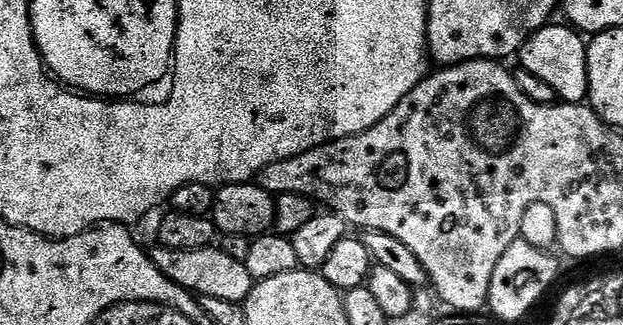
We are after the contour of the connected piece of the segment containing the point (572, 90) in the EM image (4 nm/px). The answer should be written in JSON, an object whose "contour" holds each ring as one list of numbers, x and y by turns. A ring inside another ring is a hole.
{"contour":[[550,23,535,31,525,40,519,50,520,68,526,73,535,75,535,79,543,79,551,91,564,104,580,105,589,96,589,80,587,79,587,41,578,30,568,24]]}

